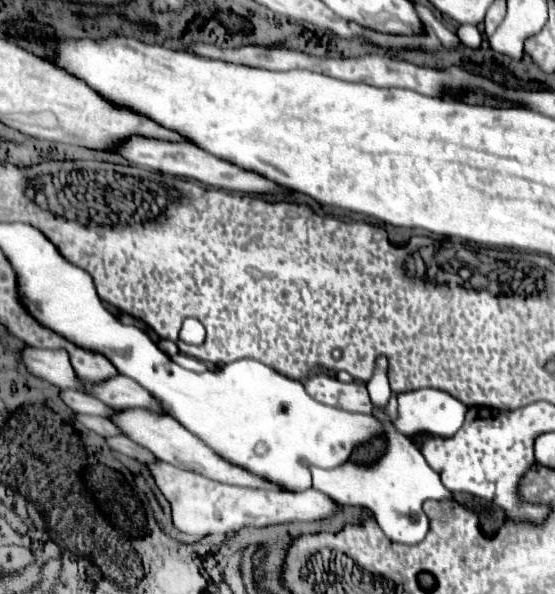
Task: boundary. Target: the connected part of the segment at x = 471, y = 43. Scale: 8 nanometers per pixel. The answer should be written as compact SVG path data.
M460 26L456 34L462 40L462 44L466 44L468 48L478 48L482 42L482 34L478 32L476 26Z

